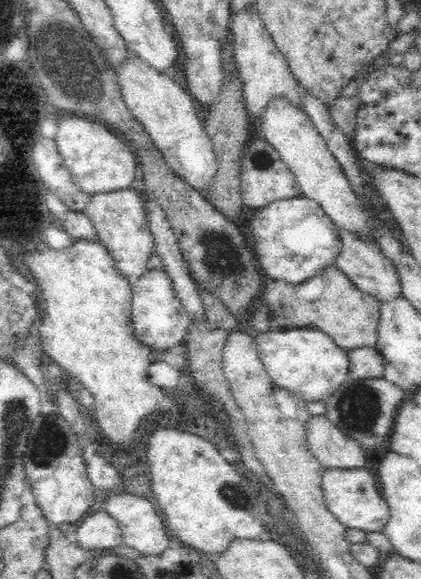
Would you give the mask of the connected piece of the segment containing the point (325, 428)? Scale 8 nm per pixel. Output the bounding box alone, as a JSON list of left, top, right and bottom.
[304,415,366,469]

